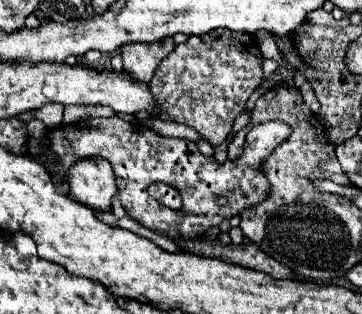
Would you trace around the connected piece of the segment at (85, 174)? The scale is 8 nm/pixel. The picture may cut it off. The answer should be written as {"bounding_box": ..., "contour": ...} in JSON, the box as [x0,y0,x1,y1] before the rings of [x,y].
{"bounding_box":[68,160,116,212],"contour":[[[78,160],[78,164],[72,164],[68,180],[72,194],[88,204],[96,212],[110,212],[112,196],[116,190],[116,180],[110,164],[106,160]]]}

